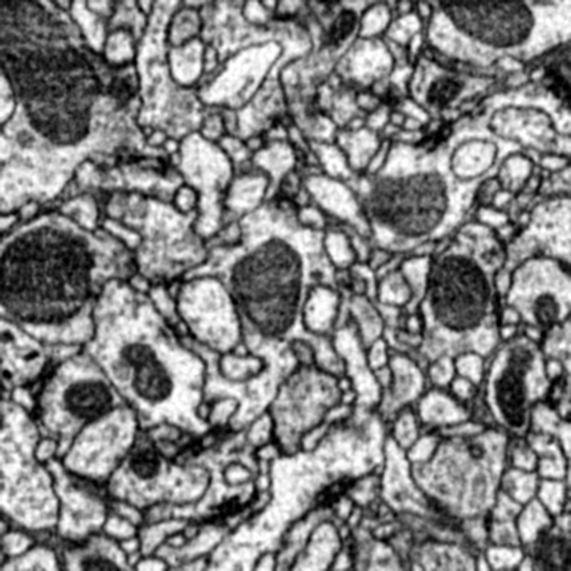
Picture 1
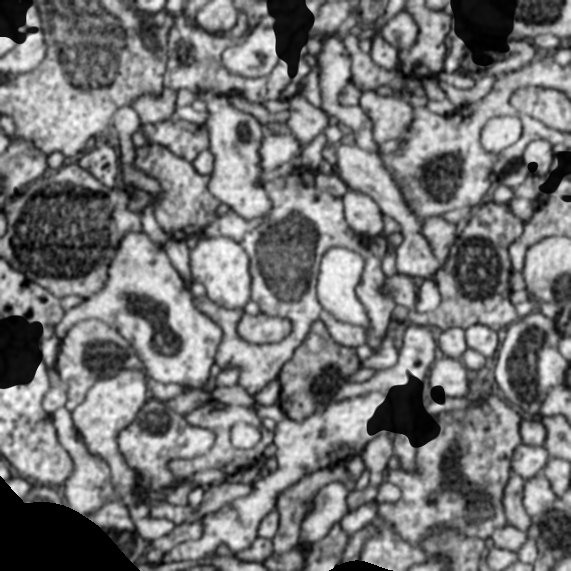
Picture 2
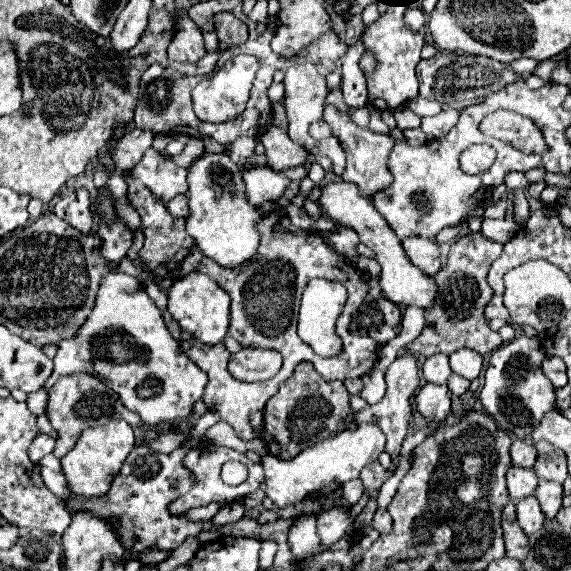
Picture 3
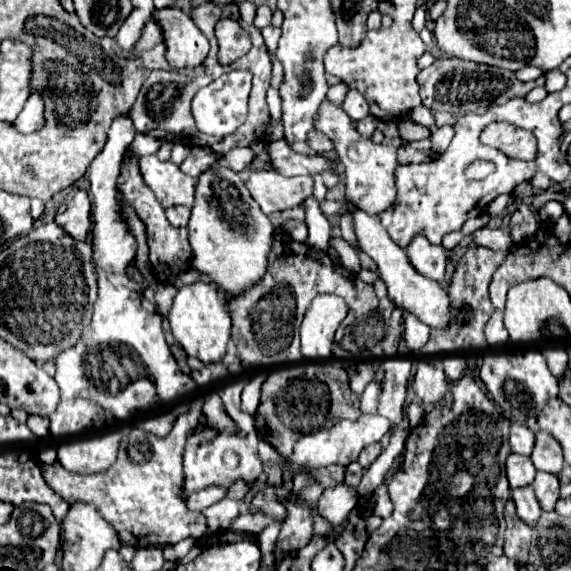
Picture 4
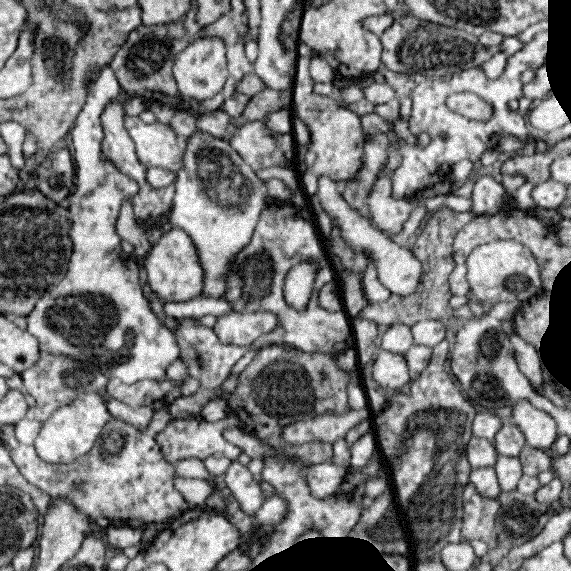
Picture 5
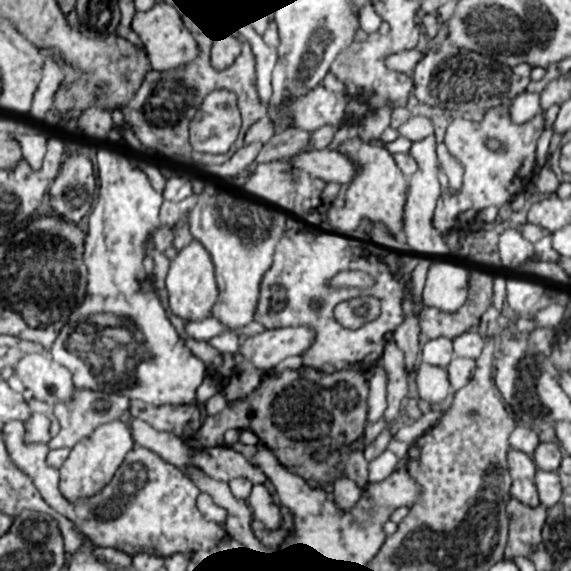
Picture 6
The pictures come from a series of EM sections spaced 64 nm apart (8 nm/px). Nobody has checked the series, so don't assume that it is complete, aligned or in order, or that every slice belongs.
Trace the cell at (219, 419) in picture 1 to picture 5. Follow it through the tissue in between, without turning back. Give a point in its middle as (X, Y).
(126, 481)

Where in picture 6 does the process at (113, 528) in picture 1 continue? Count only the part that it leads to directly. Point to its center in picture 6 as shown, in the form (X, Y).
(92, 465)

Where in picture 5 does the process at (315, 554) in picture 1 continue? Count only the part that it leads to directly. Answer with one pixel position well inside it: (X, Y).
(325, 479)

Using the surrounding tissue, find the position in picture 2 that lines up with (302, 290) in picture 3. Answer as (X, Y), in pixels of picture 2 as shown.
(320, 256)

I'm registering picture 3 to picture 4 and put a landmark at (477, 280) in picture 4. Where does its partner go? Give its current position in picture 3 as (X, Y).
(475, 266)

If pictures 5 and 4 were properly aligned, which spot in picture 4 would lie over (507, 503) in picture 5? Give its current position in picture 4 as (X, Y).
(546, 522)

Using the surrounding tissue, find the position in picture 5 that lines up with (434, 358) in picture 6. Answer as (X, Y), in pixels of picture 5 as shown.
(392, 344)

